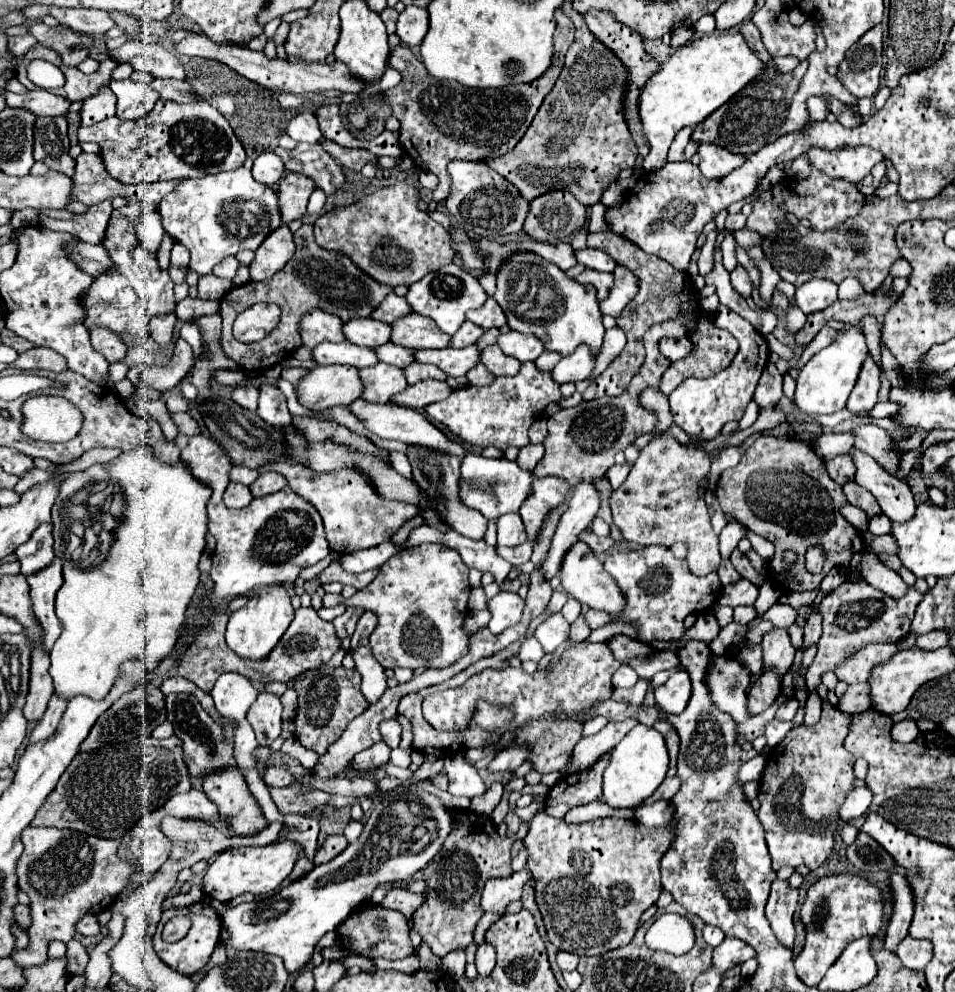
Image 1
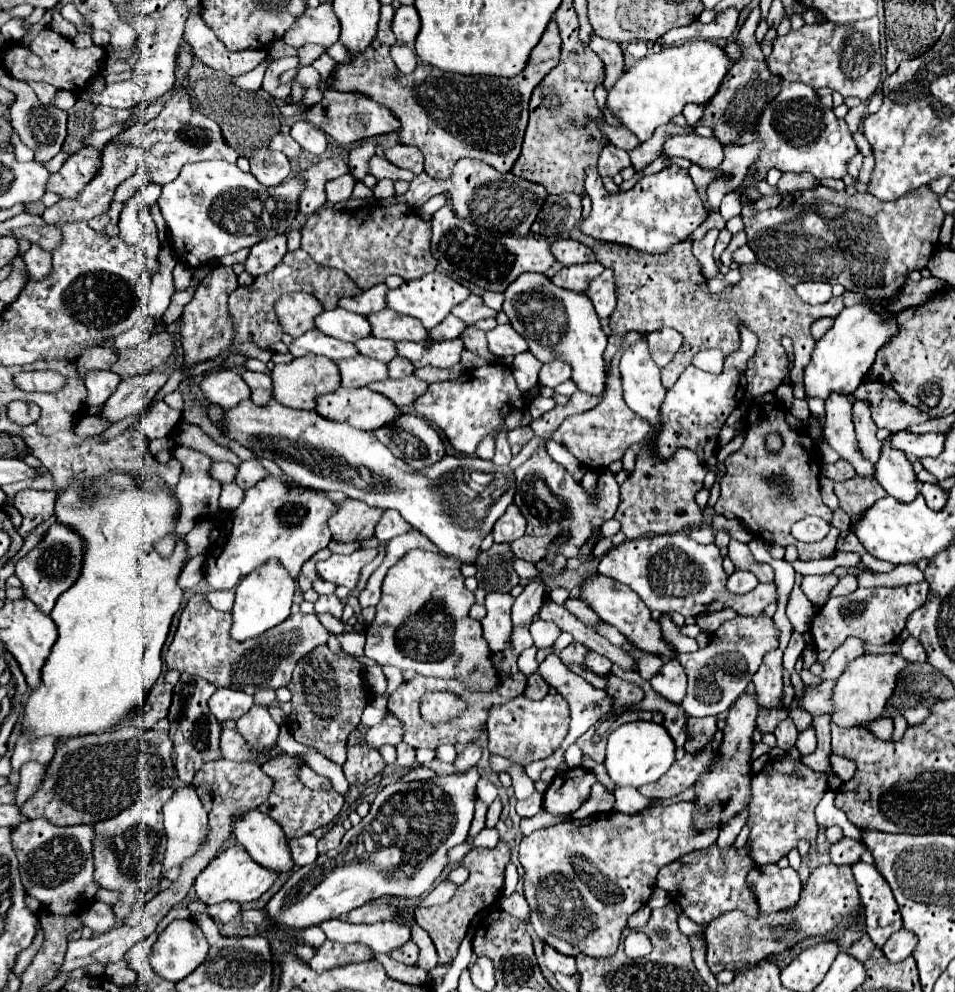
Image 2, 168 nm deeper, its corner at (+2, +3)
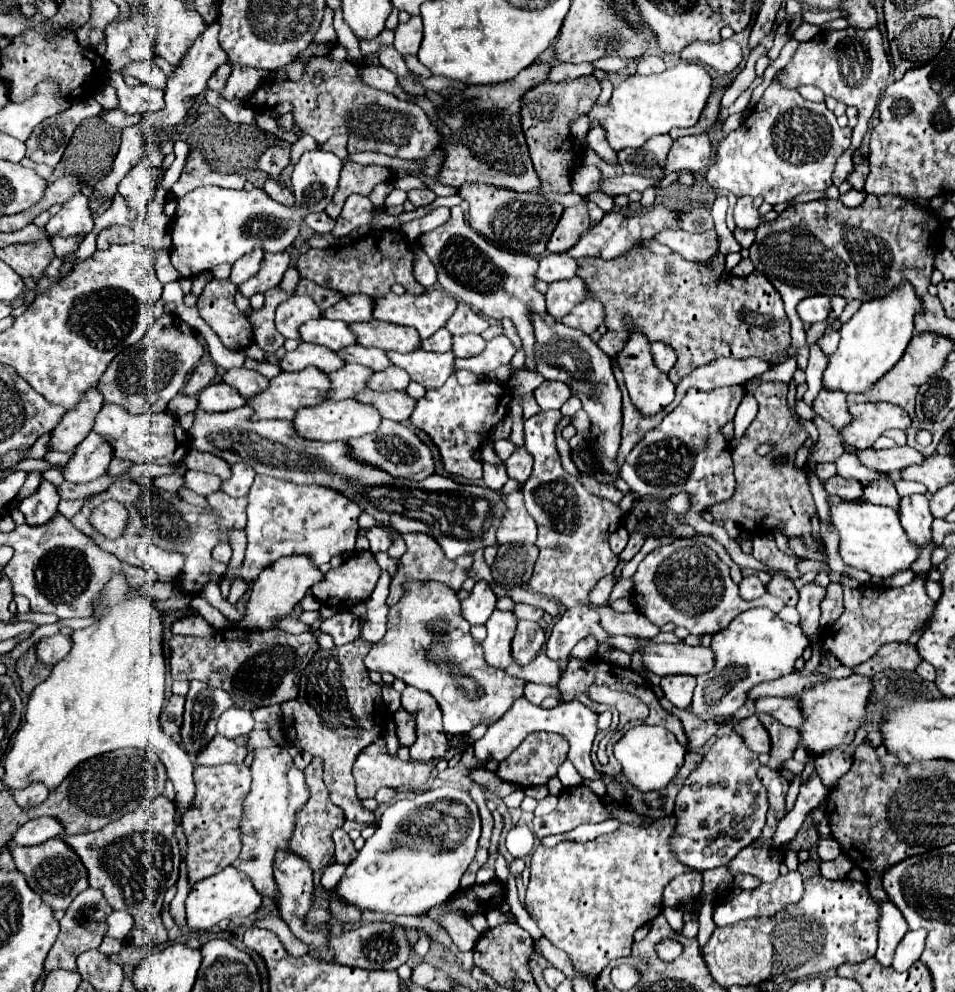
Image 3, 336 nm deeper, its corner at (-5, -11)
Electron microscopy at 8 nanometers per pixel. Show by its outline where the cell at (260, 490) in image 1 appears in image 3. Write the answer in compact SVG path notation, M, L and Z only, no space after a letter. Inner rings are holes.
M245 462L231 464L231 478L221 484L221 490L233 498L247 496L249 488L253 484L253 478L255 478L255 472L249 464L245 464Z

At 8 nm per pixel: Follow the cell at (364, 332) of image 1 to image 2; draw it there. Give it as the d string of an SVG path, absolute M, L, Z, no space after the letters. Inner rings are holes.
M334 308L334 310L324 310L316 318L316 328L324 332L326 336L344 340L344 342L356 342L360 338L370 336L372 328L368 326L368 320L364 316L352 314L344 308Z

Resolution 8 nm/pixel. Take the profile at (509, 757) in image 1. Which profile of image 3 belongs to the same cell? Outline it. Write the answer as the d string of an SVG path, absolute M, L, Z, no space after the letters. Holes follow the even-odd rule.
M449 786L427 790L411 800L393 802L379 822L375 834L365 842L357 858L347 866L343 878L337 884L341 900L355 904L359 910L367 908L381 914L419 914L441 902L451 900L459 892L459 880L467 866L475 858L477 840L481 834L481 818L477 804L469 792Z

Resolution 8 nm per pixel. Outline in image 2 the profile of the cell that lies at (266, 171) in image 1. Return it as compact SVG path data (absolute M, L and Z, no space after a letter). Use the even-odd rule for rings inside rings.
M270 148L254 150L250 156L250 172L264 186L276 186L290 174L290 160Z

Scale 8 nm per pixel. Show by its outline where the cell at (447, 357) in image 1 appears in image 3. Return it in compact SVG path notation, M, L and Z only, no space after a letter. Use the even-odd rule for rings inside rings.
M417 350L407 354L387 352L387 358L391 364L403 368L413 382L419 382L421 386L431 390L431 388L441 388L445 380L451 376L455 354L453 352L435 354L435 352Z

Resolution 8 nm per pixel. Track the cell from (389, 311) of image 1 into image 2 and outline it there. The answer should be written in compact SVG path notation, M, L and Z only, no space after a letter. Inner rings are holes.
M378 284L370 290L366 290L364 294L360 296L352 296L352 298L342 298L340 300L340 308L348 310L348 312L356 312L356 314L374 314L378 310L384 310L386 308L386 292L388 292L388 286L386 284Z

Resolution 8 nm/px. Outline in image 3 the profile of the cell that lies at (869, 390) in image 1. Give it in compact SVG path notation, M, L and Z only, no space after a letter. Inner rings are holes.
M885 476L883 480L879 480L875 484L867 484L863 498L873 502L873 504L897 508L897 512L899 512L899 500L901 498L899 498L899 494L897 494L897 490L895 490L895 486L893 486L889 476Z

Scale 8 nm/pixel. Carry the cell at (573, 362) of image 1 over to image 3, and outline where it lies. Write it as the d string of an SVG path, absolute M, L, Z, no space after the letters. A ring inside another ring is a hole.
M545 380L539 388L535 388L533 396L535 396L537 404L541 406L541 410L551 410L551 408L561 408L569 400L571 390L563 382L547 382Z

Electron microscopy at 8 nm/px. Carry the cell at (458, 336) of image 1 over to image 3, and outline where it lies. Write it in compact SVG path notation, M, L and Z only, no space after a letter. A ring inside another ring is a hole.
M439 328L435 336L421 340L421 348L427 352L449 352L451 350L451 334L445 328Z

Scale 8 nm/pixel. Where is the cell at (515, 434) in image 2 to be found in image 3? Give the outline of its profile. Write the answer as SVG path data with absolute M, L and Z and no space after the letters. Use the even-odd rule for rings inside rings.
M493 440L493 450L501 460L507 460L515 450L515 446L509 440Z

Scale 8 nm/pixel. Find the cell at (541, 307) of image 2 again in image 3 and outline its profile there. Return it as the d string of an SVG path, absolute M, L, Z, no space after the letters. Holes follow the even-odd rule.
M551 316L547 318L533 318L533 328L535 328L535 364L537 364L537 372L545 378L545 380L559 380L565 382L573 396L577 396L583 402L583 410L589 414L591 418L591 446L599 448L599 468L593 468L595 478L601 484L613 484L619 478L619 466L615 464L615 456L619 450L619 436L621 436L621 390L615 382L615 376L611 372L611 358L585 334L579 332L575 328L567 328L563 324L559 324L557 320L553 320Z

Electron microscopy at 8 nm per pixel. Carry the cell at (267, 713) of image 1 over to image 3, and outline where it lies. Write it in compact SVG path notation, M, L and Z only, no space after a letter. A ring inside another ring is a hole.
M283 746L259 748L255 752L251 772L253 772L253 784L251 792L243 800L243 820L239 822L243 846L235 864L231 866L247 874L255 884L255 888L261 892L261 896L269 896L277 904L279 892L273 878L275 854L279 850L289 852L289 840L295 828L295 814L309 800L309 788L305 784L303 772L293 764L293 758Z

